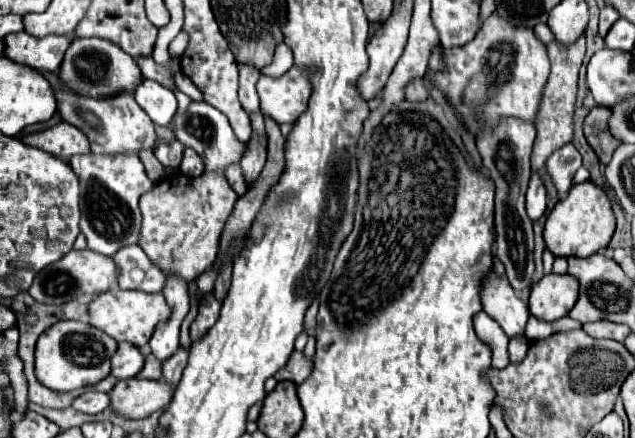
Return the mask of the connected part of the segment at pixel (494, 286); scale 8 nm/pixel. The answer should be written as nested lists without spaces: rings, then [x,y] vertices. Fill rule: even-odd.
[[[493,272],[483,280],[481,284],[481,302],[483,310],[499,322],[499,326],[505,330],[507,336],[517,336],[523,334],[527,318],[529,318],[529,308],[527,304],[515,294],[511,288],[507,276],[497,278]]]

